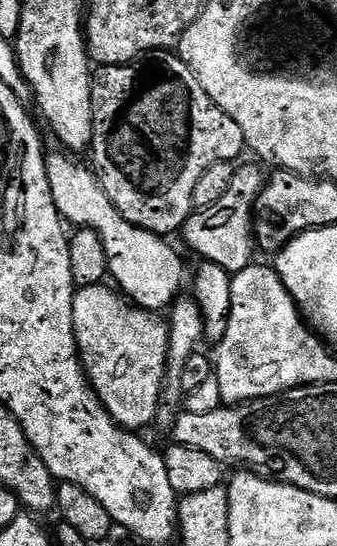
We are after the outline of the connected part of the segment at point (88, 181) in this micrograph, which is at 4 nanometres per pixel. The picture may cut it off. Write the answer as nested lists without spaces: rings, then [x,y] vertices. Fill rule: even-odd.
[[[47,153],[46,175],[52,188],[52,200],[56,204],[59,214],[71,227],[94,230],[100,236],[100,240],[104,240],[104,252],[108,252],[109,277],[112,282],[114,278],[113,285],[133,305],[151,312],[162,312],[162,309],[165,311],[167,308],[173,307],[176,299],[183,293],[182,285],[186,282],[186,266],[182,263],[181,256],[166,243],[169,241],[165,237],[142,230],[139,226],[133,226],[128,220],[124,220],[124,216],[120,216],[120,212],[110,203],[108,196],[103,192],[93,169],[86,167],[85,170],[80,163],[73,162],[70,159],[73,157],[69,153],[58,153],[62,154]]]

